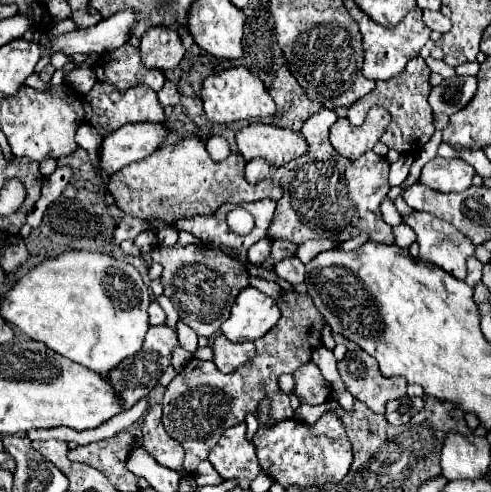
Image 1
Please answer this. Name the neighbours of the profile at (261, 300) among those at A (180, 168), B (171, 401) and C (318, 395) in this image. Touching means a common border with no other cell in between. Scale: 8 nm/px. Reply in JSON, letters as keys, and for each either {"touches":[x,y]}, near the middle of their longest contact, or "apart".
{"A":"apart","B":{"touches":[276,322]},"C":"apart"}

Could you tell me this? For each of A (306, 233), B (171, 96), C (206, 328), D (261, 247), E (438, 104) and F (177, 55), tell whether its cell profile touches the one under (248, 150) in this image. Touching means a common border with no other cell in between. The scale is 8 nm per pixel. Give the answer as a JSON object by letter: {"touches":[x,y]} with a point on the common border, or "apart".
{"A":{"touches":[289,161]},"B":"apart","C":"apart","D":"apart","E":"apart","F":"apart"}

